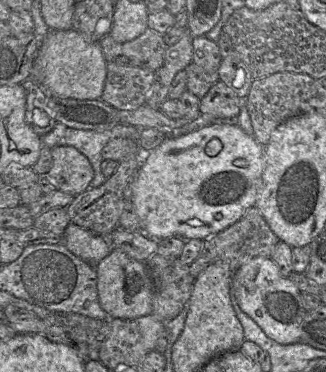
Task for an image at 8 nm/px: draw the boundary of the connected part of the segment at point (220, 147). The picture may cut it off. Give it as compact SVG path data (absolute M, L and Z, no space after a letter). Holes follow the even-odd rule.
M214 123L178 138L165 137L164 141L157 148L147 153L146 161L140 167L132 182L131 201L135 207L136 214L141 220L140 233L144 233L146 236L157 241L169 237L180 237L183 240L205 240L234 224L249 208L255 206L260 180L265 166L264 150L265 146L261 145L255 139L254 135L248 135L238 124L232 123ZM236 159L244 159L247 165L244 167L234 165L233 162Z

